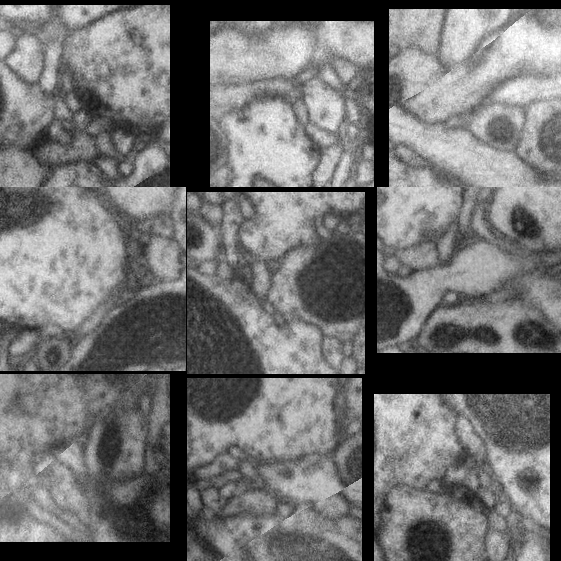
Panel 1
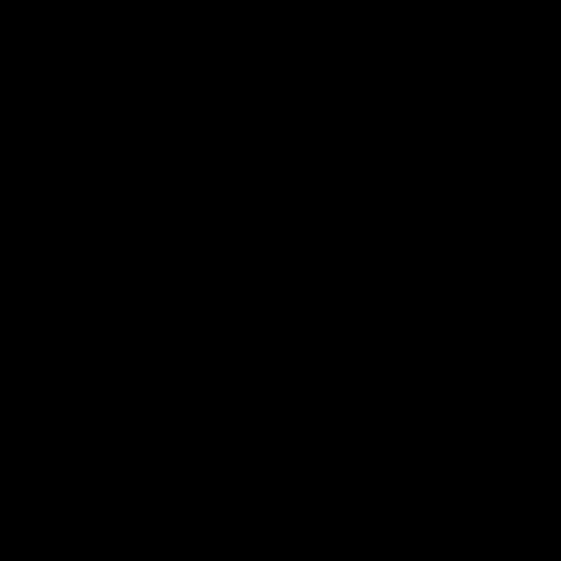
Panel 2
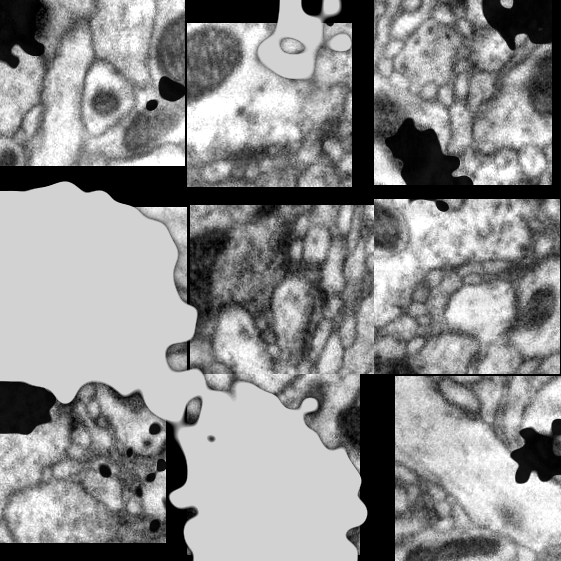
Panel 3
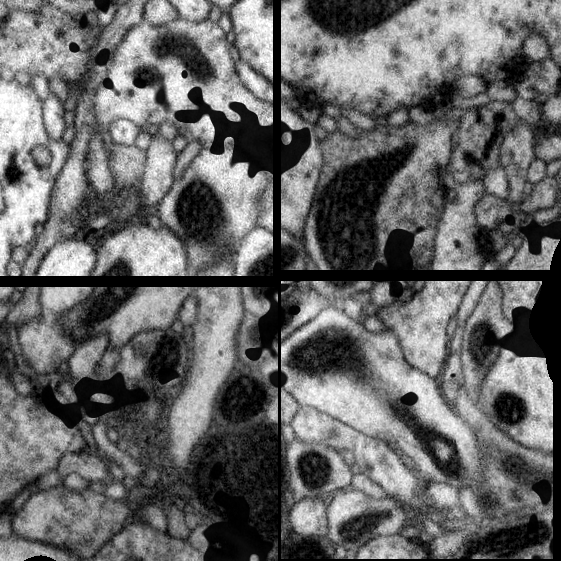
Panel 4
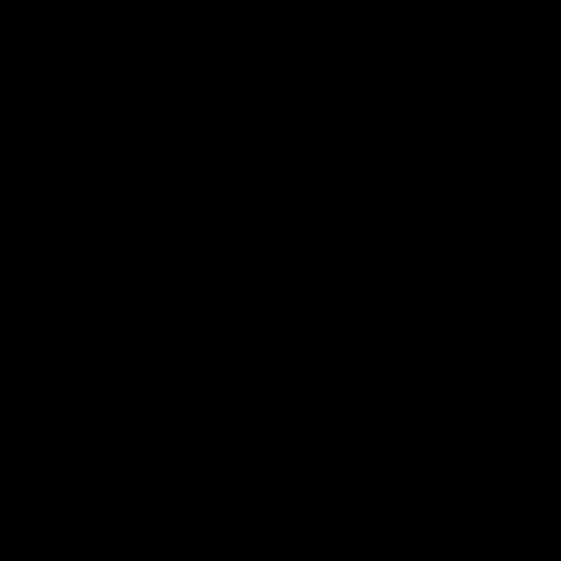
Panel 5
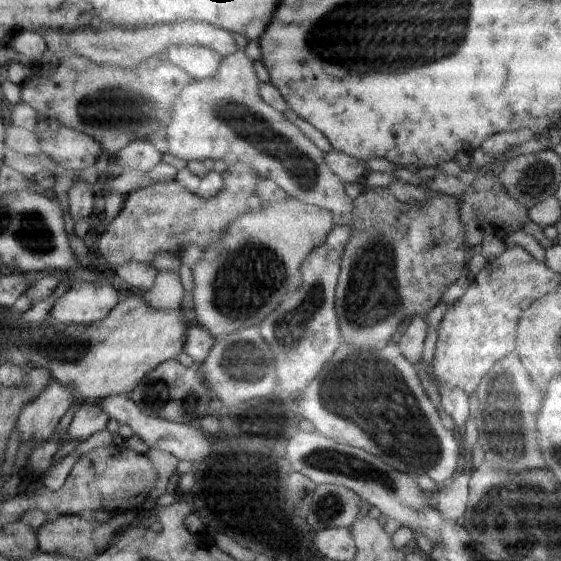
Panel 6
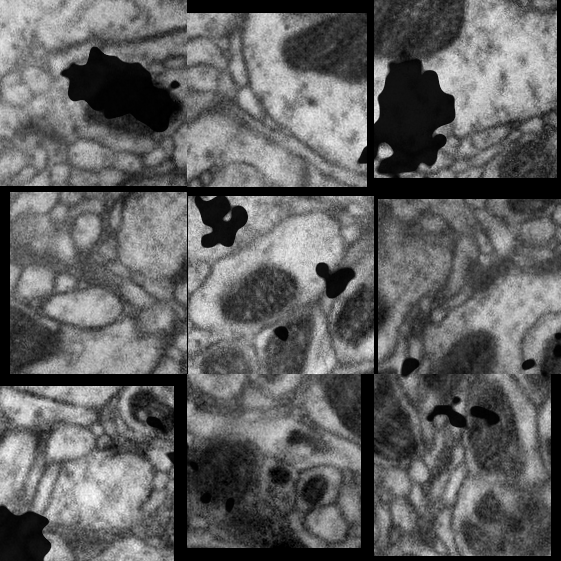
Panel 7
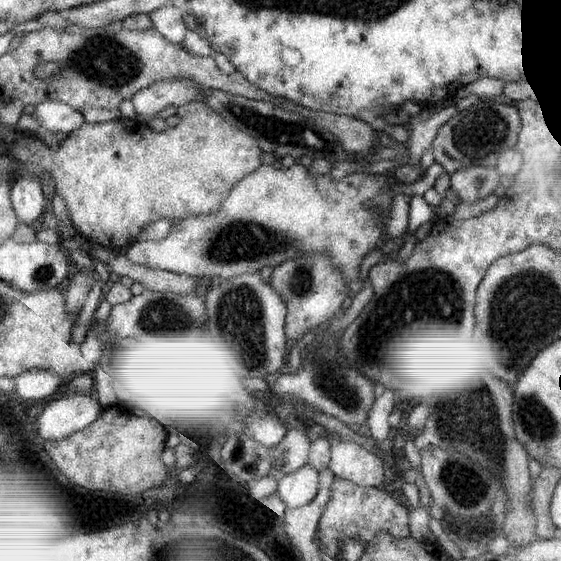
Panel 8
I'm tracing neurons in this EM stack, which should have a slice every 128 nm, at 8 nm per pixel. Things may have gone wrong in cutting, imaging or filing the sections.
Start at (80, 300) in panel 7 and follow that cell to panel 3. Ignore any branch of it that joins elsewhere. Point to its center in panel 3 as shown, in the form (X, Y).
(487, 311)

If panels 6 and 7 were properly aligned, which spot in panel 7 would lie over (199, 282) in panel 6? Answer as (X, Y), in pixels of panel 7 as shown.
(199, 290)

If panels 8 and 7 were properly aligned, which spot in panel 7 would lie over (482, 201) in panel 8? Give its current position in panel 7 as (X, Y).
(530, 257)

